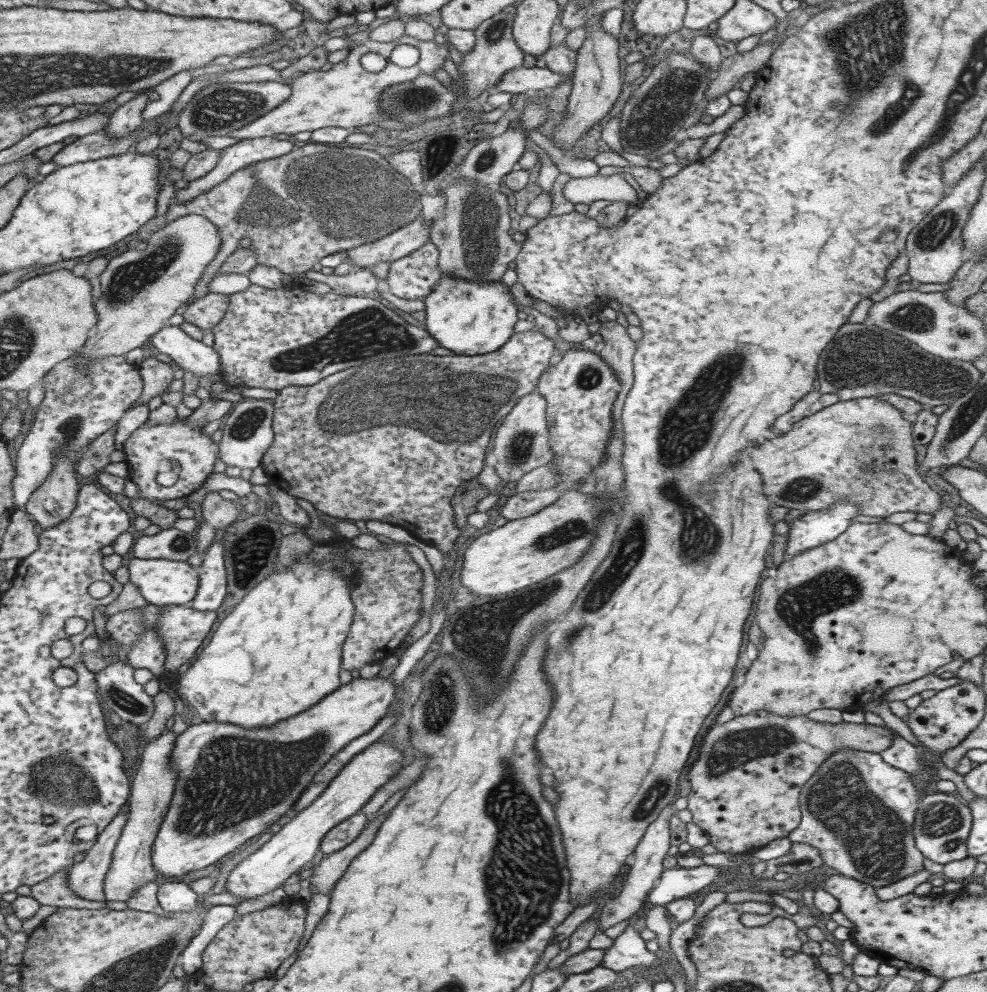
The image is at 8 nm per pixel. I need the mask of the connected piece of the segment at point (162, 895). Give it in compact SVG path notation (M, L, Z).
M181 879L178 882L162 882L157 892L157 899L167 913L176 913L194 910L200 903L201 896L188 881Z

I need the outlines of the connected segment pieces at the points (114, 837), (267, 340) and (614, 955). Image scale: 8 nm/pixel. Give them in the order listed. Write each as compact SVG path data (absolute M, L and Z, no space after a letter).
M124 810L118 813L101 833L91 848L69 869L69 887L84 900L104 901L104 875L110 868L113 852L122 836L127 818Z
M291 283L278 290L251 284L246 290L230 294L224 318L212 328L213 349L218 353L224 383L238 387L282 390L287 386L310 386L323 378L353 366L387 361L395 357L428 354L439 346L427 331L408 323L393 307L378 299L342 296L334 292L316 294Z
M634 922L627 925L624 932L614 939L612 946L603 951L599 966L616 972L638 965L652 967L658 961L657 954L646 948L645 940L635 929Z

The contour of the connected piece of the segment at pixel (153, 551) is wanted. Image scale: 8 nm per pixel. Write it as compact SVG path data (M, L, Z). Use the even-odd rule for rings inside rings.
M174 527L166 530L162 529L152 536L143 535L139 537L135 544L132 545L131 553L128 557L145 560L153 559L187 562L187 560L194 555L197 555L197 536L192 532L183 532Z

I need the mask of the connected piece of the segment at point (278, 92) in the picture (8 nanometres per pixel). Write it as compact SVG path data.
M284 82L212 83L198 92L176 118L184 138L203 142L204 138L228 136L233 130L254 122L290 99L292 88Z

